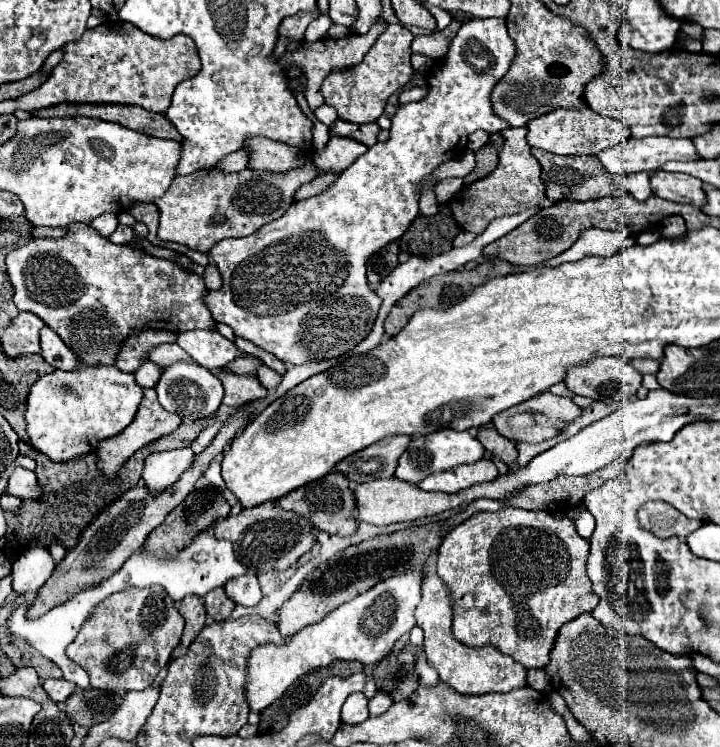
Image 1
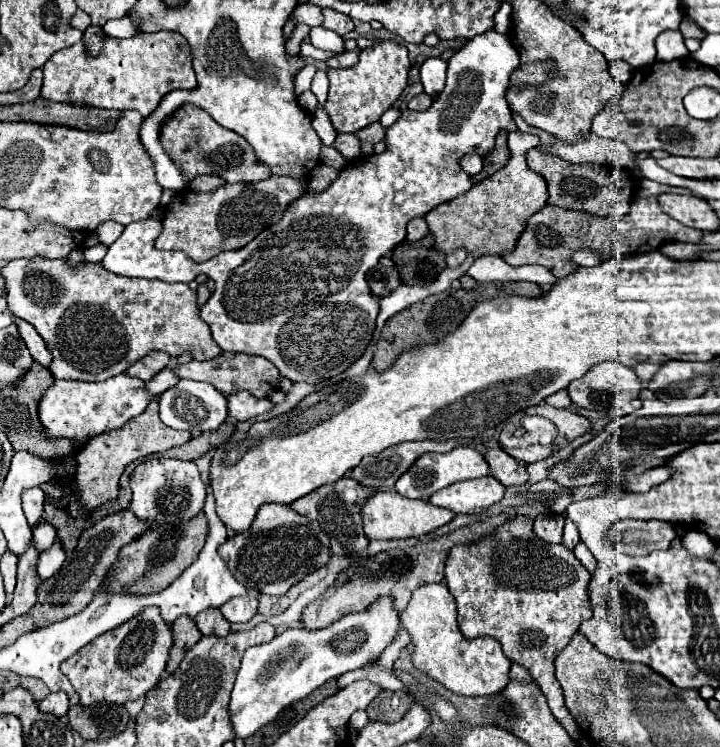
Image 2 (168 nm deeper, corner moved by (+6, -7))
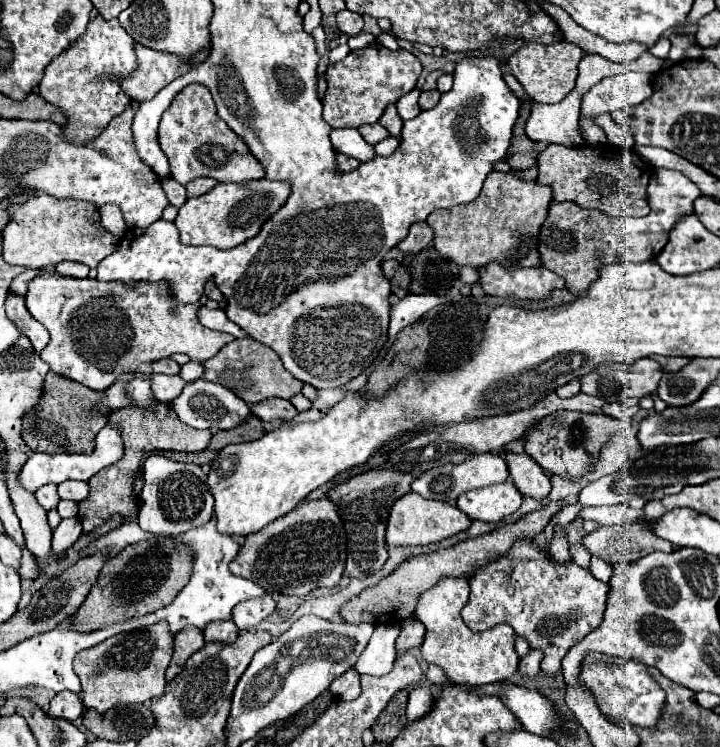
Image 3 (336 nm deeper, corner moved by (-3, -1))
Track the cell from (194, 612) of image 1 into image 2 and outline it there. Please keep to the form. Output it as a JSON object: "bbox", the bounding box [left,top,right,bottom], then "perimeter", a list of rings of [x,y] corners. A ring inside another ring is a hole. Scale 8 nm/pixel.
{"bbox":[167,617,203,673],"perimeter":[[[179,617],[171,625],[171,631],[173,631],[173,647],[171,647],[171,657],[167,661],[167,673],[173,673],[183,661],[185,653],[203,637],[195,627],[195,621],[189,617]]]}

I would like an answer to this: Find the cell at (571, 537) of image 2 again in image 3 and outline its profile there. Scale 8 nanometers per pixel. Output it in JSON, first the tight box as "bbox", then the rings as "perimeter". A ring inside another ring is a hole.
{"bbox":[570,541,592,569],"perimeter":[[[580,541],[574,543],[574,545],[570,545],[570,555],[572,555],[572,559],[574,559],[578,565],[584,565],[584,567],[588,569],[592,555],[586,551],[586,547],[584,547]]]}

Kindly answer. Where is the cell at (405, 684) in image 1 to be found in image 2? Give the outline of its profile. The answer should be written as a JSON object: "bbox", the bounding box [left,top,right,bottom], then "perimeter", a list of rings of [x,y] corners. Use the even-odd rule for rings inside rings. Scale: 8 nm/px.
{"bbox":[367,691,411,723],"perimeter":[[[381,691],[379,697],[367,707],[369,721],[395,723],[411,707],[411,697],[403,691]]]}

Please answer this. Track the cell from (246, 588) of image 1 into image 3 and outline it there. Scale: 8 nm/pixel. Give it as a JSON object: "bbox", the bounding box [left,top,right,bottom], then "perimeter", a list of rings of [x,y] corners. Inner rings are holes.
{"bbox":[232,593,276,631],"perimeter":[[[266,593],[262,597],[238,603],[234,607],[232,619],[240,631],[250,631],[254,625],[258,625],[262,619],[266,619],[274,609],[276,609],[276,601],[270,593]]]}

